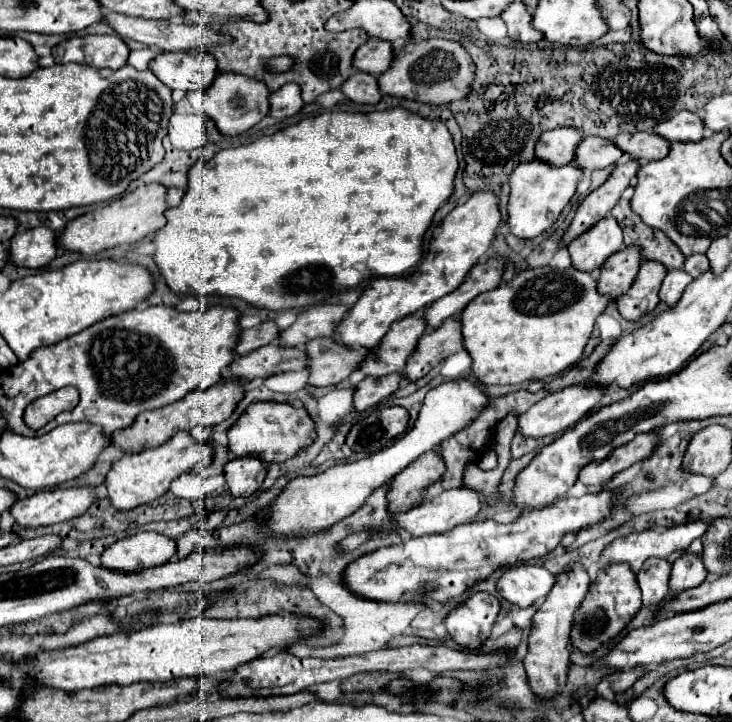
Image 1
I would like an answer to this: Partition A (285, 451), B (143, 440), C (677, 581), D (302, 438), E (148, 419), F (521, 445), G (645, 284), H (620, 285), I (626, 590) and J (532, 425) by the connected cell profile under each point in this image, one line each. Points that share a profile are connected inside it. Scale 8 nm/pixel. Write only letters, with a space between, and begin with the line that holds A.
A D
B E
C
F
G
H
I
J

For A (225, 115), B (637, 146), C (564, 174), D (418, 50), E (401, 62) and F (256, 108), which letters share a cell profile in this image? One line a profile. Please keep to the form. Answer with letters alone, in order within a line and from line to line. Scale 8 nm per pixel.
A F
B
C
D E

